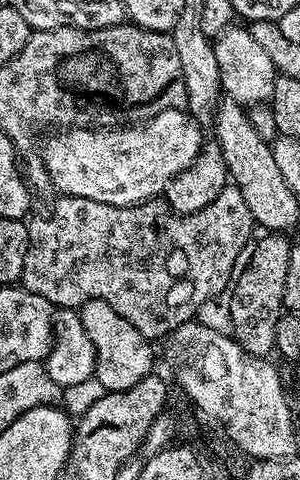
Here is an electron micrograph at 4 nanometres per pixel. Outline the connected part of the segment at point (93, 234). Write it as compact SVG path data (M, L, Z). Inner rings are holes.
M232 185L223 188L219 197L215 197L211 205L199 209L199 213L180 217L169 210L168 203L161 197L149 199L145 203L136 203L133 207L120 207L119 205L103 205L103 201L87 201L83 197L74 195L61 195L54 201L49 215L41 215L38 219L30 218L28 224L29 248L27 261L23 265L20 286L25 287L31 293L39 293L39 297L47 297L47 301L51 301L61 309L80 309L84 303L92 299L107 301L107 305L111 305L111 309L115 309L119 317L131 321L131 325L135 325L135 329L139 329L139 333L143 333L143 337L150 341L164 340L175 329L179 329L179 325L190 322L198 314L200 306L205 301L210 301L230 286L234 278L233 266L236 258L244 247L251 243L254 238L253 231L255 232L251 209L247 209L247 201L243 201L243 193L239 193L239 189Z

